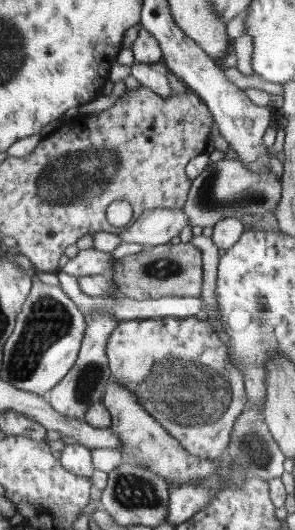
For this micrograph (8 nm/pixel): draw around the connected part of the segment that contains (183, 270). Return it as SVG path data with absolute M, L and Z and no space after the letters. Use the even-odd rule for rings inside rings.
M167 243L115 261L111 273L124 296L143 301L163 296L201 298L204 289L204 255L191 243Z

